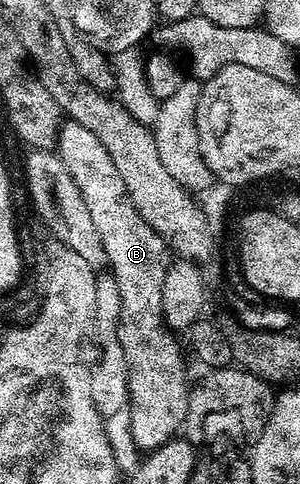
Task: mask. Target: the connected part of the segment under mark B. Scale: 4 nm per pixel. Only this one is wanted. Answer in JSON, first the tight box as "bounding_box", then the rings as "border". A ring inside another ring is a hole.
{"bounding_box":[57,120,189,451],"border":[[[64,120],[59,126],[57,152],[65,171],[73,175],[73,183],[77,183],[81,199],[85,199],[85,207],[89,207],[106,264],[111,264],[109,272],[121,297],[115,326],[121,351],[125,351],[133,443],[139,451],[158,449],[184,428],[189,394],[183,353],[175,338],[178,336],[164,325],[161,311],[161,287],[169,264],[168,242],[141,219],[125,191],[121,175],[117,175],[117,167],[113,167],[113,159],[109,159],[109,151],[105,151],[101,139],[97,139],[89,127]]]}

